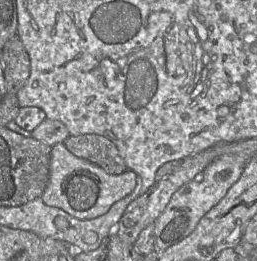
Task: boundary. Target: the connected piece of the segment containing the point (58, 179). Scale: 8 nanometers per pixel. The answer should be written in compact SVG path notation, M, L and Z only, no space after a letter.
M57 143L51 147L49 180L41 199L46 205L60 208L77 219L94 219L129 195L136 186L136 178L137 174L132 170L109 174L98 165L74 156L64 143Z

